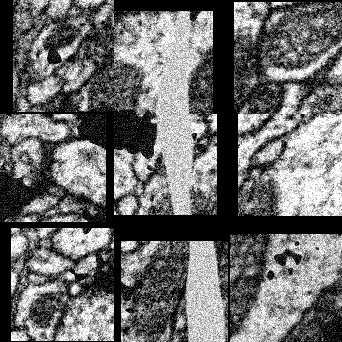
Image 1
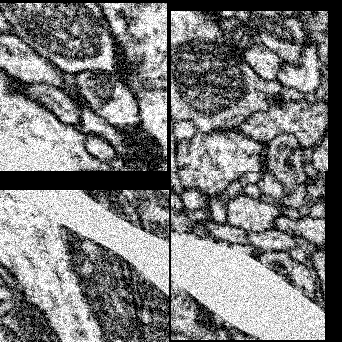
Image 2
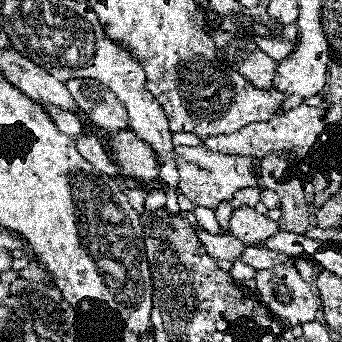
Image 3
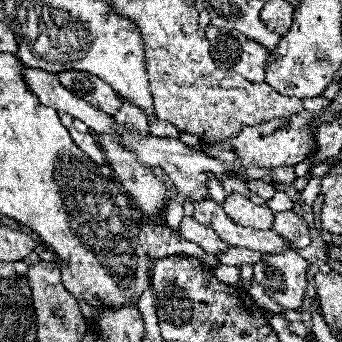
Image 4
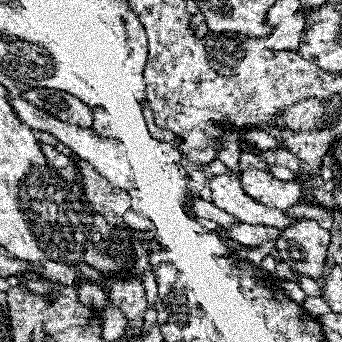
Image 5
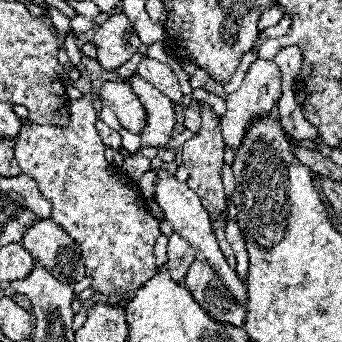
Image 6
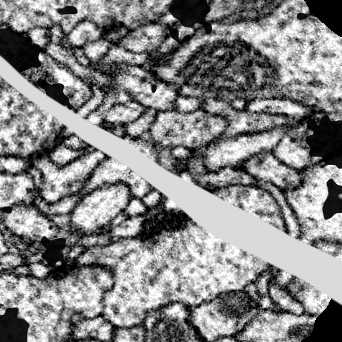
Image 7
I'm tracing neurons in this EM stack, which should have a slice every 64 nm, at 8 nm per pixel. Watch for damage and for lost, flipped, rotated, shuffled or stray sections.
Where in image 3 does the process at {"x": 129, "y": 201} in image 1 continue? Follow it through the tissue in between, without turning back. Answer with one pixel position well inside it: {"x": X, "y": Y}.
{"x": 205, "y": 217}

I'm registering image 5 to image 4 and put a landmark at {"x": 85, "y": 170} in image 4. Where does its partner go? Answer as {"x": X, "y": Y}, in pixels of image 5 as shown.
{"x": 57, "y": 193}

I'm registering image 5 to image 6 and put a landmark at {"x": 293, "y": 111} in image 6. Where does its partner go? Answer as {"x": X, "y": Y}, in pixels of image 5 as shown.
{"x": 87, "y": 275}

